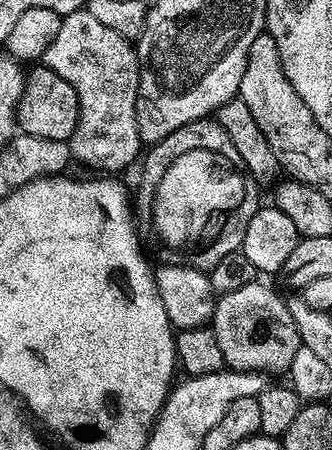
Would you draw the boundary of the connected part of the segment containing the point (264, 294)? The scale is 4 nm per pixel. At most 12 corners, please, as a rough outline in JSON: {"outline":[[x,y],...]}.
{"outline":[[258,280],[220,295],[226,365],[286,373],[302,345],[288,301]]}

